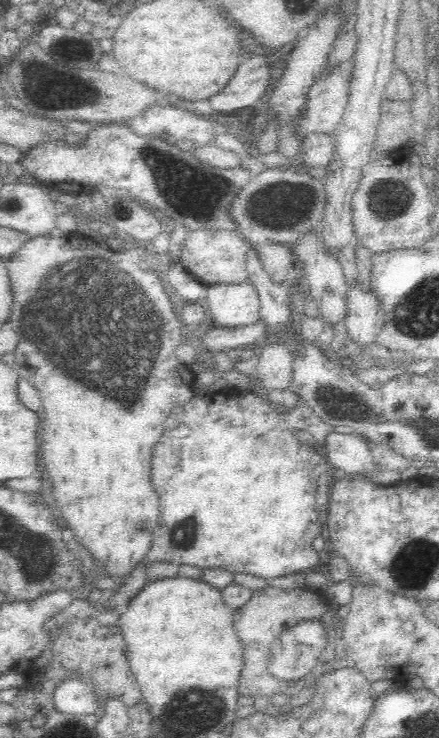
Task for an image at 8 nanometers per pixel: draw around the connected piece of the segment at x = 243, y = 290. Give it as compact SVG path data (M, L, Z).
M252 283L208 285L205 300L214 324L220 328L237 328L246 324L254 324L261 319L261 304Z

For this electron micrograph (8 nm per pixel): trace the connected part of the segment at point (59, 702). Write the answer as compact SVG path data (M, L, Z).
M76 678L61 682L54 691L53 699L61 712L90 714L97 708L92 689Z

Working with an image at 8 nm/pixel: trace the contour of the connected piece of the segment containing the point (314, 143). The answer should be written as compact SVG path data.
M333 132L311 133L305 138L307 154L302 164L305 171L320 174L329 167L330 159L335 150Z

